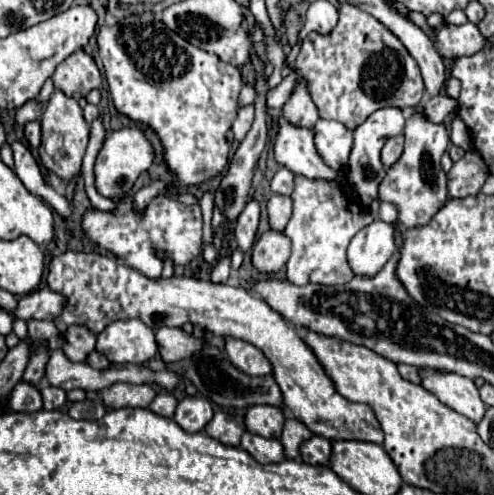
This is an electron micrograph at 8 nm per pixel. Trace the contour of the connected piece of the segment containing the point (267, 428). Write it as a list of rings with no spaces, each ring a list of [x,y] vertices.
[[[255,405],[245,413],[245,429],[261,437],[281,437],[285,425],[283,411],[273,405]]]

